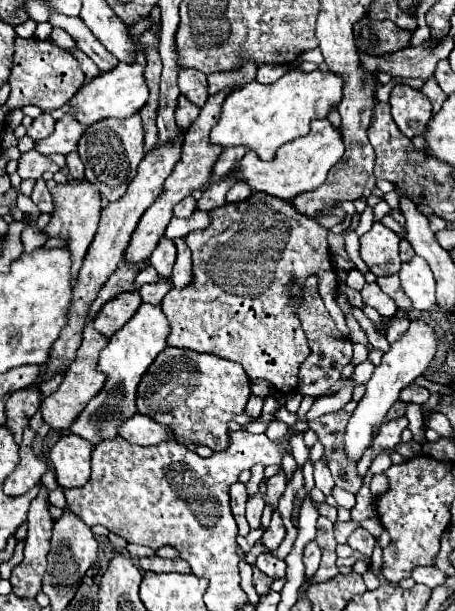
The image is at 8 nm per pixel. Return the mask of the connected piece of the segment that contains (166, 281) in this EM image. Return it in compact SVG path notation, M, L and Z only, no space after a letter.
M160 276L158 278L158 282L154 282L154 284L144 284L142 288L140 288L140 296L142 296L142 302L148 302L148 304L160 304L162 302L162 298L166 296L166 292L172 288L172 284L170 284L170 278L164 278L164 276Z

